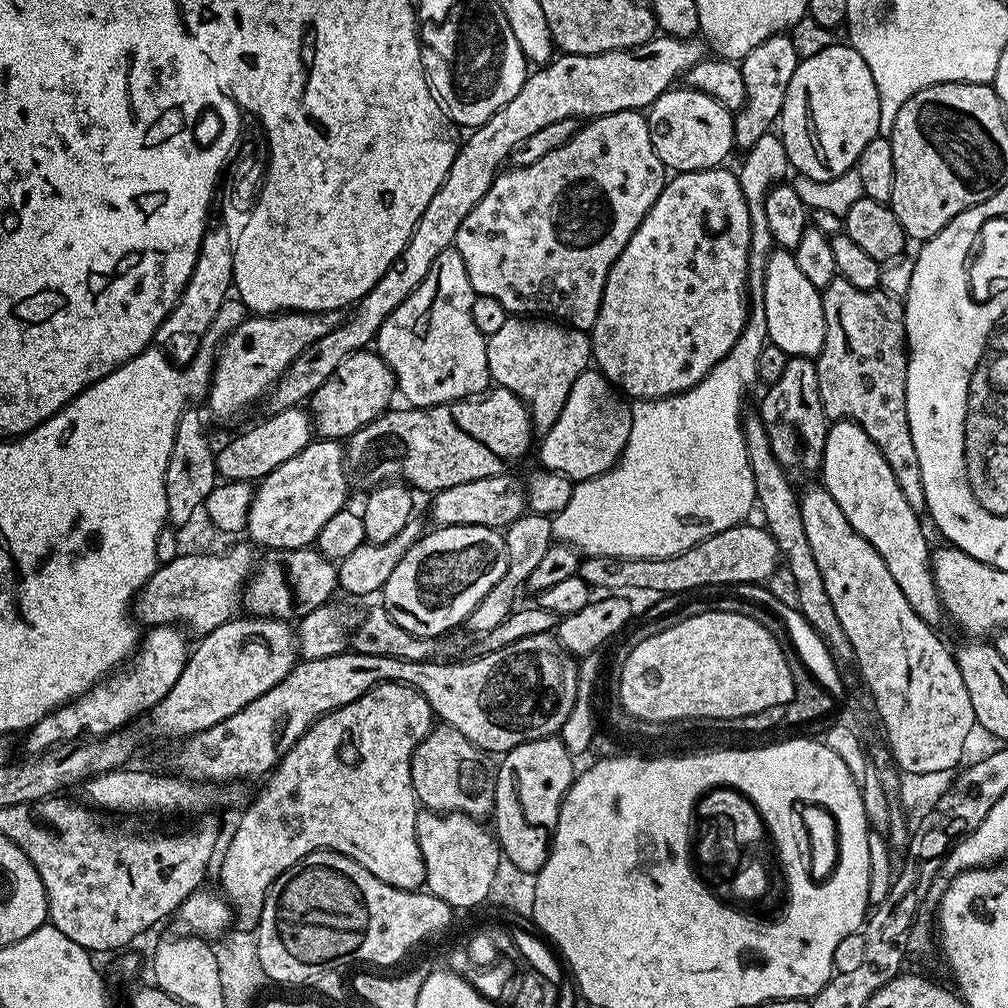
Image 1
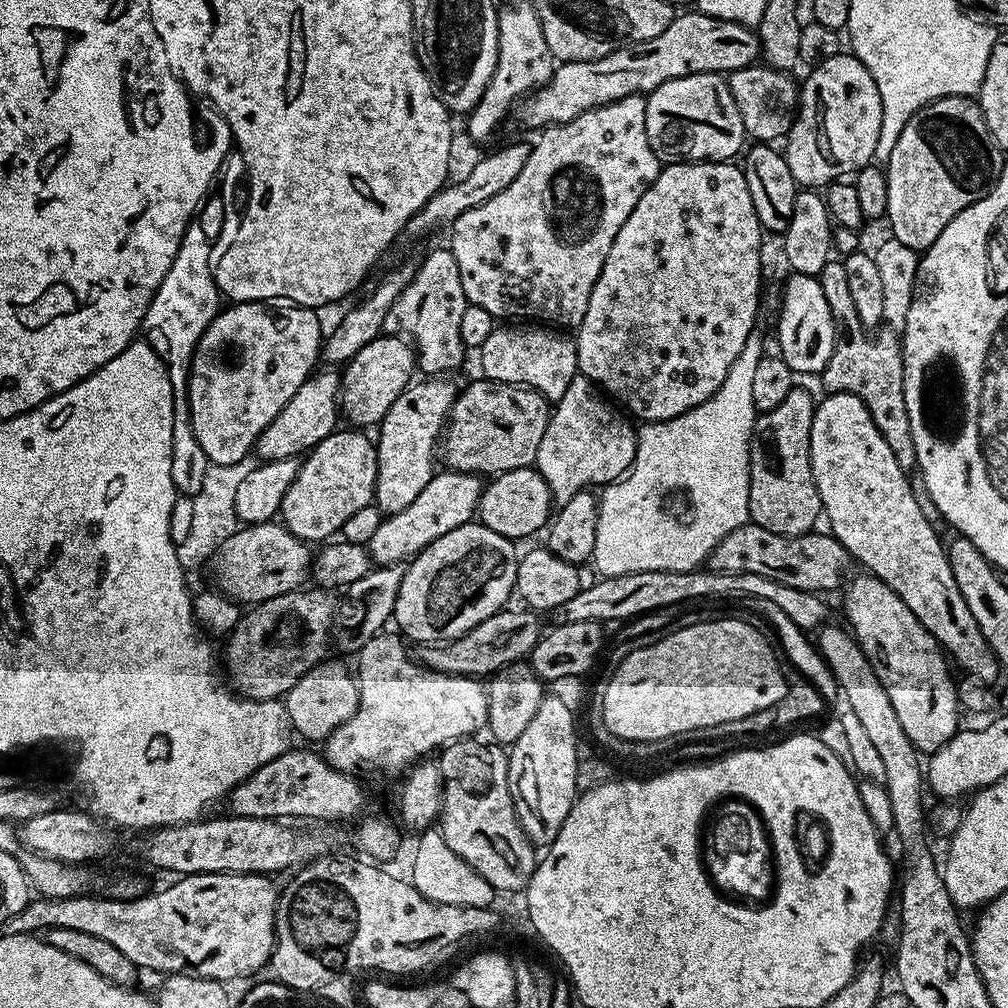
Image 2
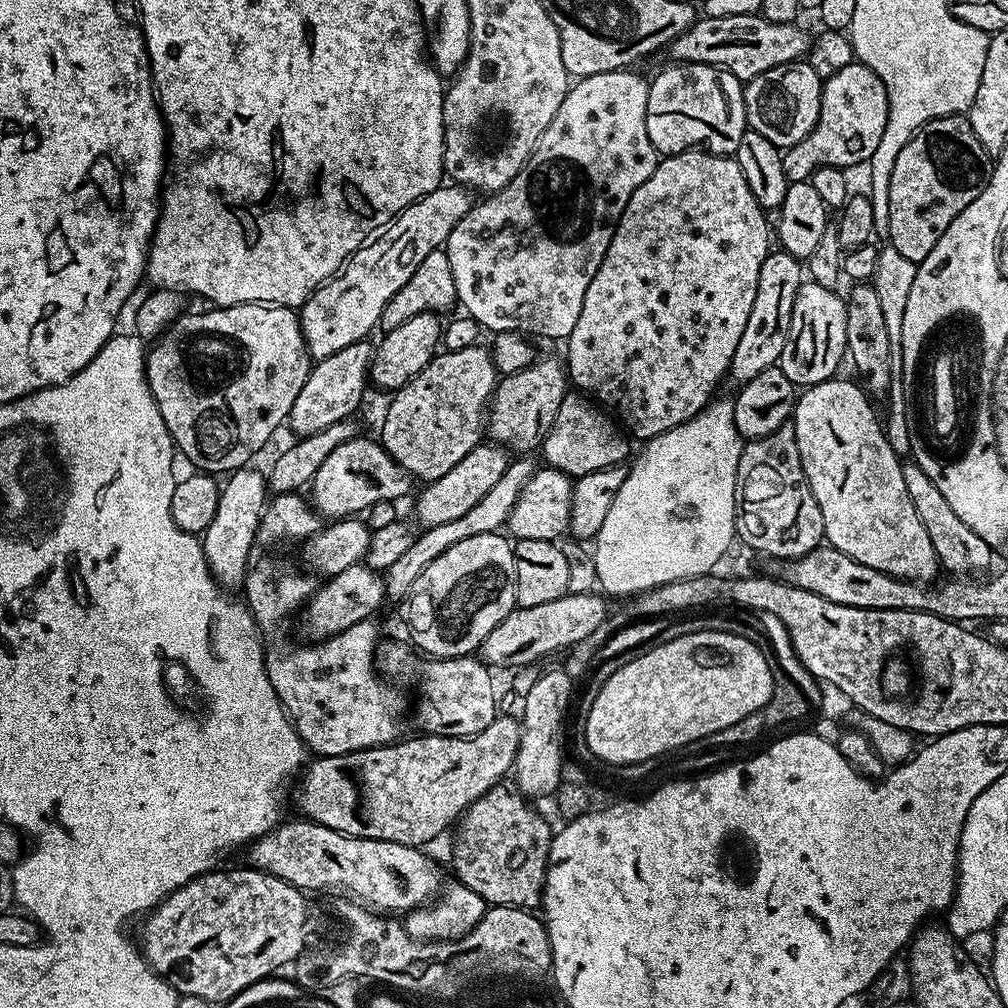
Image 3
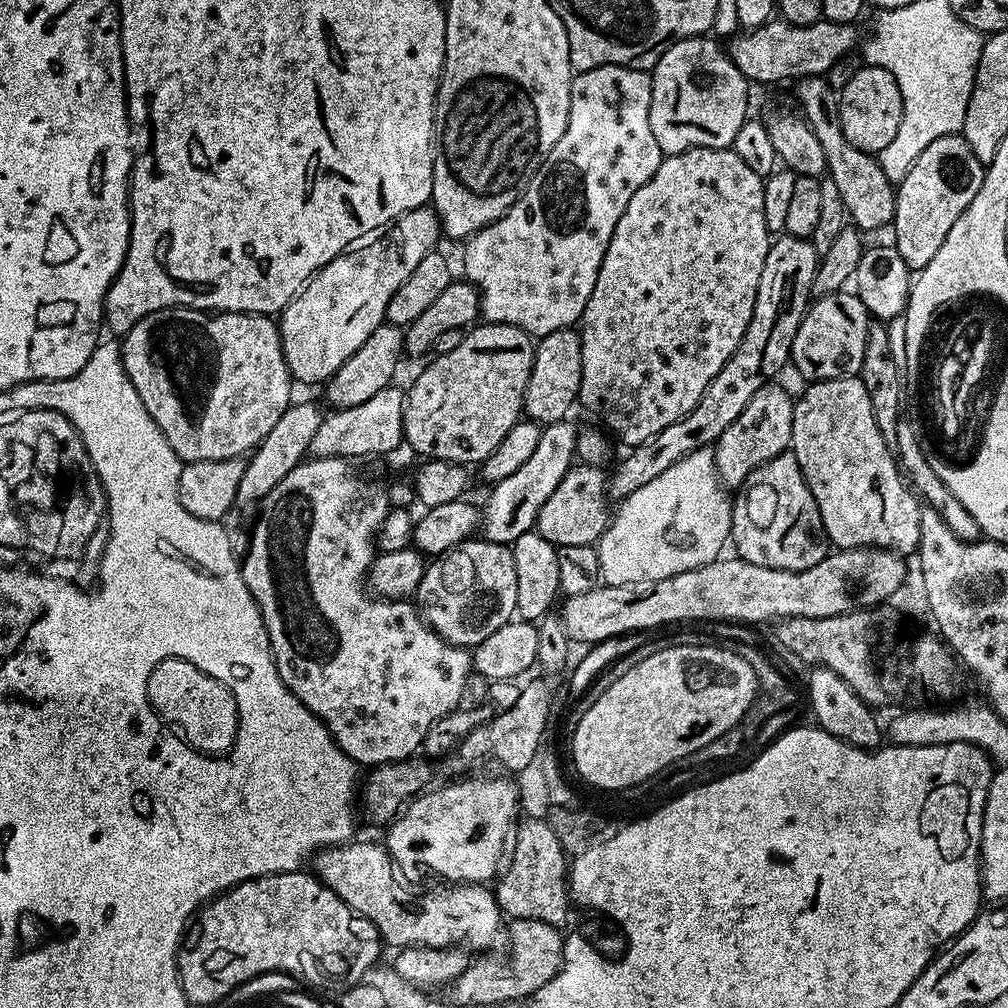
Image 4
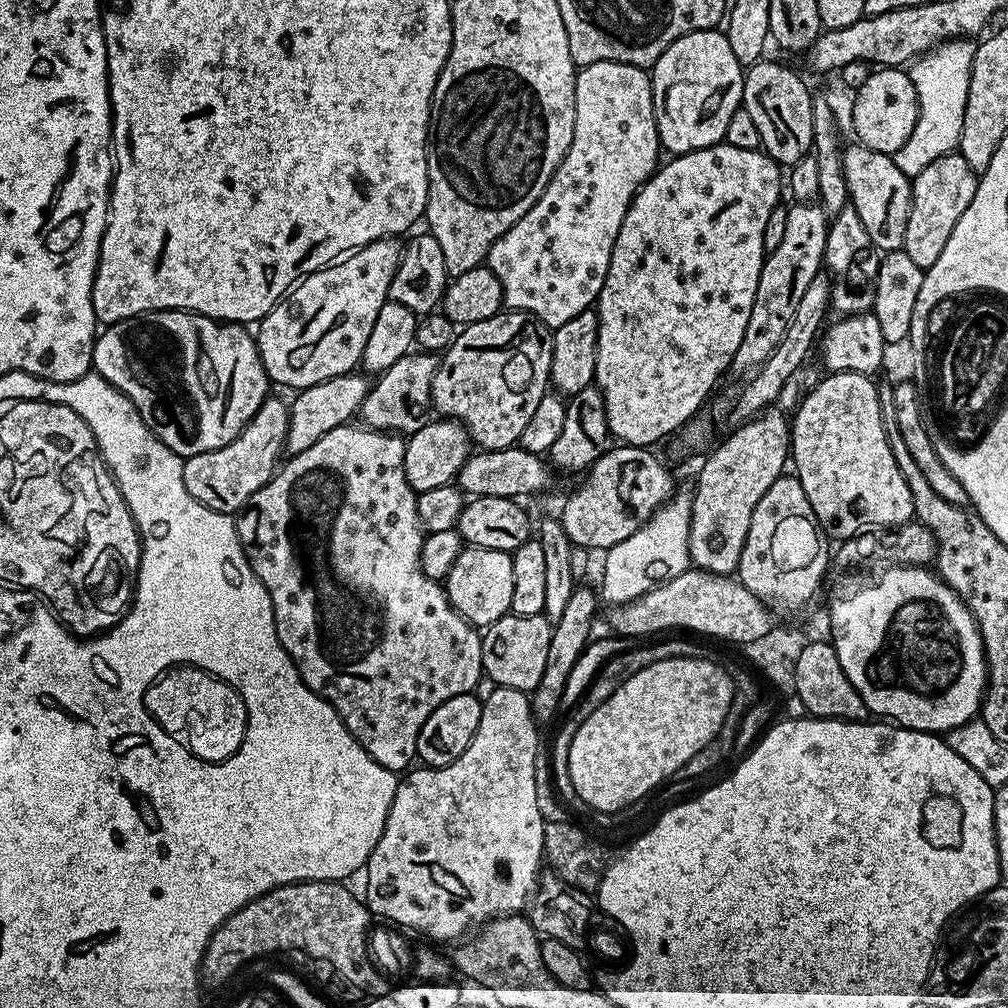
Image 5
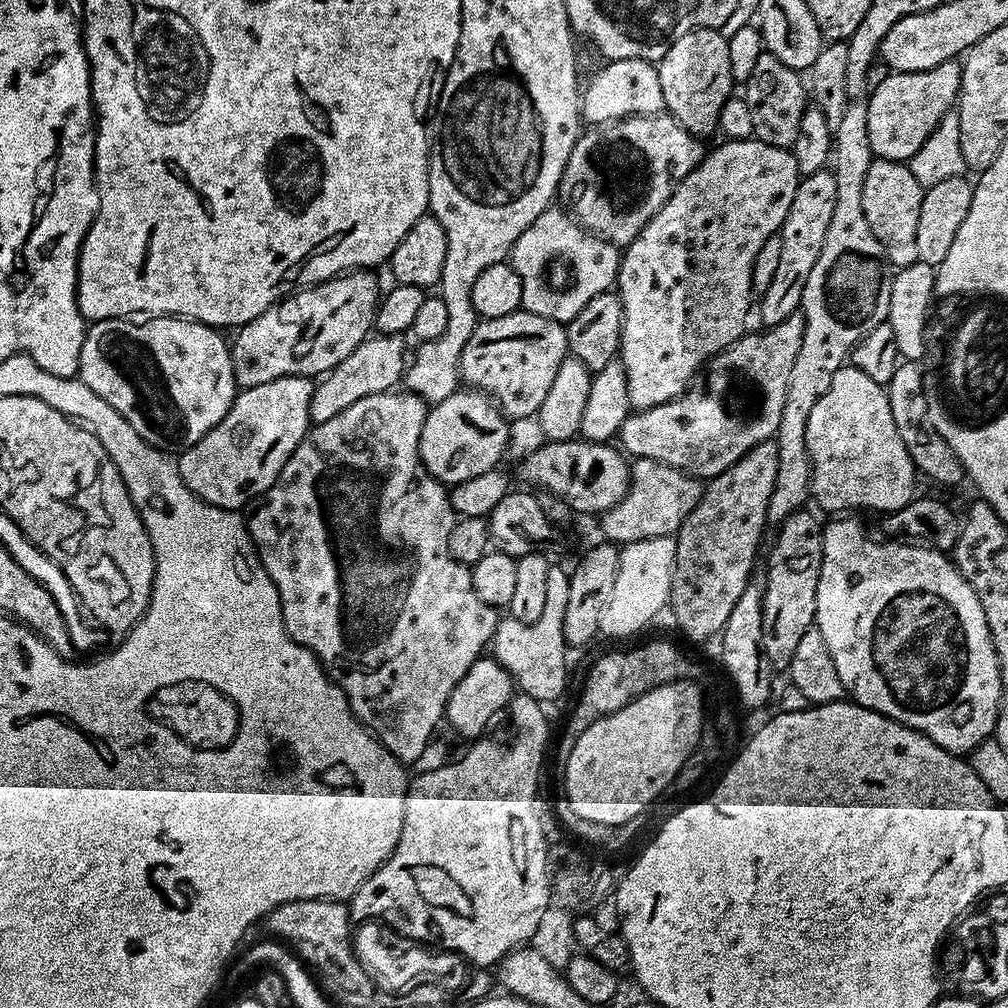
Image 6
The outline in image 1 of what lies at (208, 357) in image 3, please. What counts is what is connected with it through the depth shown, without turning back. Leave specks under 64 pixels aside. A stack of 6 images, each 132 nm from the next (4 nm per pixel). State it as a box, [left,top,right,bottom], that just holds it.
[206,311,340,420]

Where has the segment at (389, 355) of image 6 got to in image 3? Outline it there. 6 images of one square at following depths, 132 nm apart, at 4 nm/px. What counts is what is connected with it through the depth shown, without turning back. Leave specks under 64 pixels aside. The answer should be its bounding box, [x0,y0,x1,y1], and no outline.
[202,470,270,589]

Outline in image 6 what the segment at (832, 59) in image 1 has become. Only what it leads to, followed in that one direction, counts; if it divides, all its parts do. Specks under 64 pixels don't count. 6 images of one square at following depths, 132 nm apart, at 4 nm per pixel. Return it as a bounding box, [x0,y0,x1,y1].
[866,59,961,162]

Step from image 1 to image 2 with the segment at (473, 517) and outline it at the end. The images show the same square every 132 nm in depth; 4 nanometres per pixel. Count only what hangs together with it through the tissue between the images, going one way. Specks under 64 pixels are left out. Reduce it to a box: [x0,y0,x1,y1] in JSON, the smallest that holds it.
[478,467,554,542]

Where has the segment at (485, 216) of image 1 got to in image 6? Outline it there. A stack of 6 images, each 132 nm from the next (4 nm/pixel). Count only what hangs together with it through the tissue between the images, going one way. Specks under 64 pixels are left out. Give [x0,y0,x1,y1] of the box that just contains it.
[510,58,665,326]

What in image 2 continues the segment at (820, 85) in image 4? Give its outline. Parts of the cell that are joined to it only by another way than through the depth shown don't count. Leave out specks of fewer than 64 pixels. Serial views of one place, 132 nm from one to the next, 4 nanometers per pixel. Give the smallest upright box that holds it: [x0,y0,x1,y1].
[727,62,798,142]

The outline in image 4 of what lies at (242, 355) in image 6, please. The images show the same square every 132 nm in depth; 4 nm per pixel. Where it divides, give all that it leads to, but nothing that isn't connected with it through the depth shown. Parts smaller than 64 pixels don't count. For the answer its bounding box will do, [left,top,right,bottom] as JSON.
[279,206,442,385]

